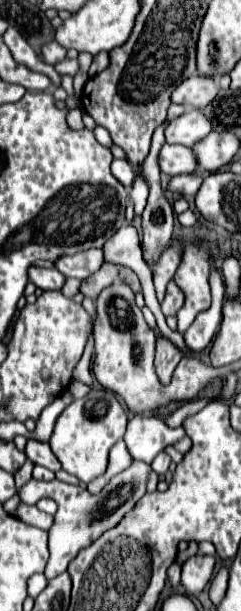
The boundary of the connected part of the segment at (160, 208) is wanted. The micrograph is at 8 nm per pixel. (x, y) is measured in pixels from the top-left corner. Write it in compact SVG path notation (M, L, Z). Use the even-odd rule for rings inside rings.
M165 123L159 125L159 129L153 133L153 145L143 161L143 173L147 177L147 183L151 187L147 207L143 211L143 259L153 269L161 253L169 247L173 237L173 221L175 213L171 203L165 199L161 181L159 181L159 151L165 145Z

